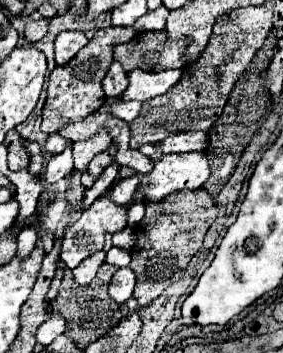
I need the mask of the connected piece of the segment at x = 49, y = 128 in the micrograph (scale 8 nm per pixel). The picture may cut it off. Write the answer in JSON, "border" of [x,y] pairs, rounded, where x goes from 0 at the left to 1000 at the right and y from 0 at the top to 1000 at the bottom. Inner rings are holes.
{"border":[[[375,79],[346,85],[339,102],[226,187],[198,187],[177,204],[170,227],[170,272],[148,312],[148,374],[191,380],[219,351],[247,340],[283,340],[360,300],[367,261],[360,261],[360,215],[375,210],[382,187],[396,181],[396,142],[403,125],[431,125],[466,113],[481,96],[473,79]]]}

